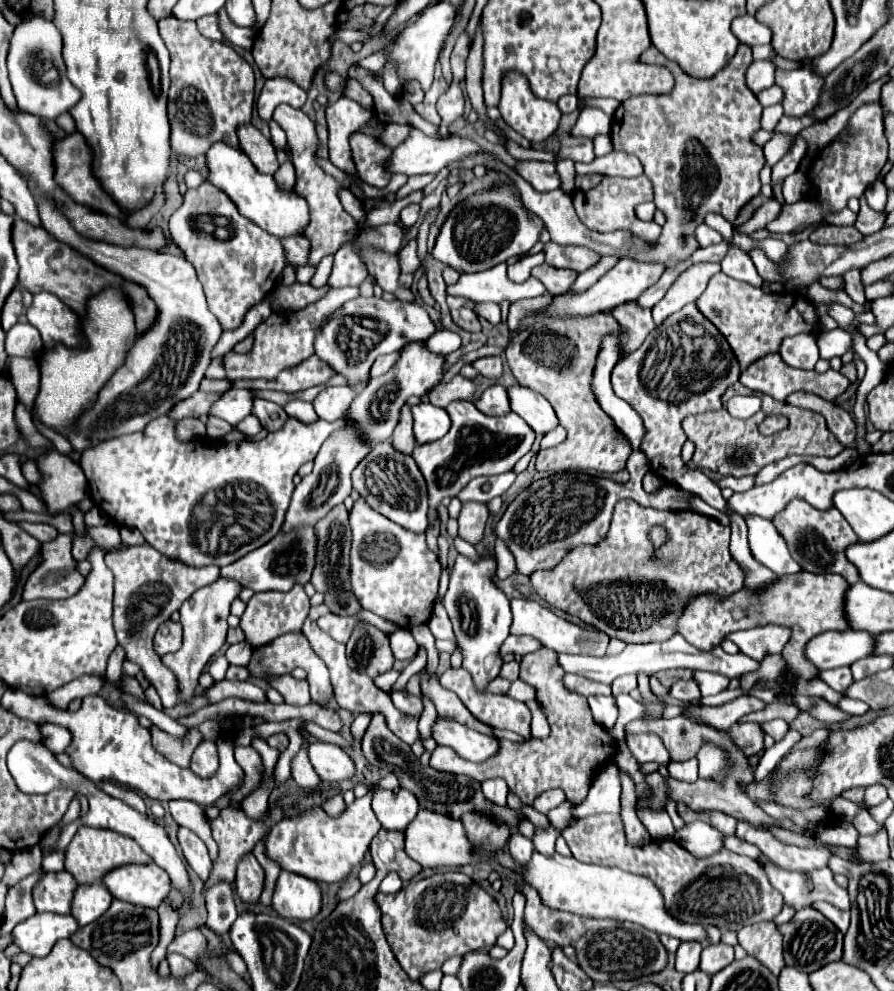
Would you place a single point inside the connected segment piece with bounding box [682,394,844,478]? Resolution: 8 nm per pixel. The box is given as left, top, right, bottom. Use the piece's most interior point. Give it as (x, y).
(731, 447)

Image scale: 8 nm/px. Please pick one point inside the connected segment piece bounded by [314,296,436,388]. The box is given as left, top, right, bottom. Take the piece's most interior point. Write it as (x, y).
(349, 339)

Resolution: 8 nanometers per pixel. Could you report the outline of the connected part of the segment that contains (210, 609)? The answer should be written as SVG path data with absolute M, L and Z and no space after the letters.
M220 576L212 584L198 588L198 592L194 592L194 596L190 596L190 600L186 600L180 608L180 624L184 626L182 648L174 654L162 656L162 662L174 672L180 684L180 696L186 704L194 702L198 678L204 666L208 664L208 660L226 644L226 634L228 634L226 618L230 616L230 606L240 596L240 592L242 592L242 586L238 586L236 580Z

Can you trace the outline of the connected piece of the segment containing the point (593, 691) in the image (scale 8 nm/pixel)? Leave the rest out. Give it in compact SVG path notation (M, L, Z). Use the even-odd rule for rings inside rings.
M564 674L564 684L566 688L570 688L570 692L576 692L585 696L586 698L591 695L611 695L611 686L602 684L602 682L594 682L588 678L582 678L578 674Z

